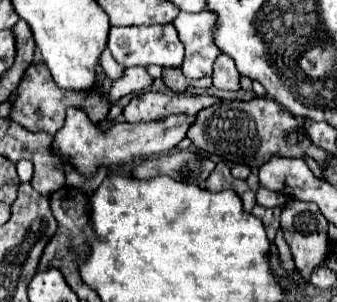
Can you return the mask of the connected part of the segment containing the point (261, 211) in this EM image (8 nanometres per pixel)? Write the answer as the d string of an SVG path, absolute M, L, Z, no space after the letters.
M256 204L254 210L252 210L252 214L264 222L264 228L266 228L266 234L268 234L270 240L274 240L278 228L280 228L280 210L282 210L282 208L272 208L272 210L268 210L268 208L262 208L262 206L258 206L258 204Z

